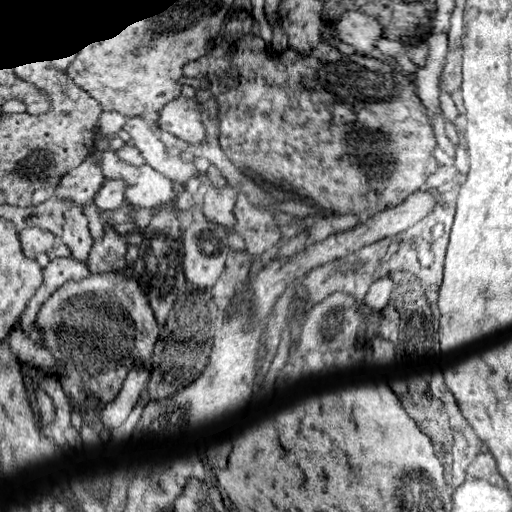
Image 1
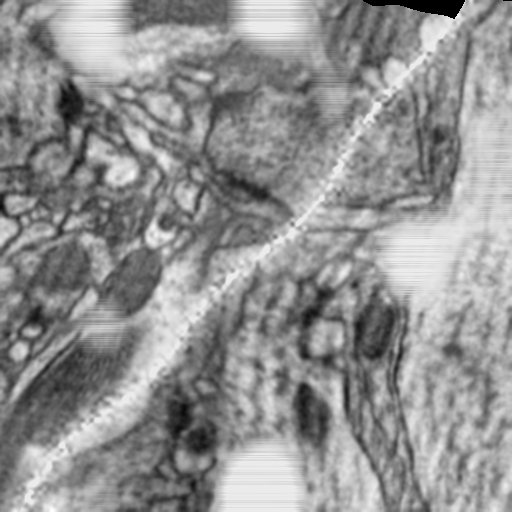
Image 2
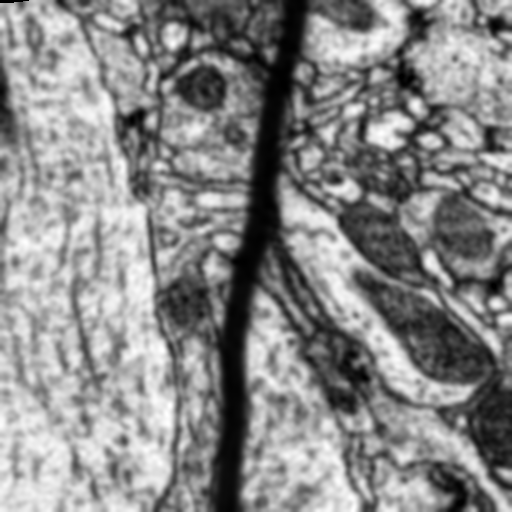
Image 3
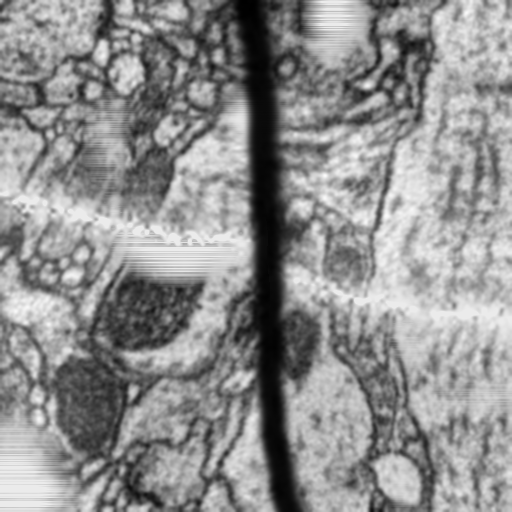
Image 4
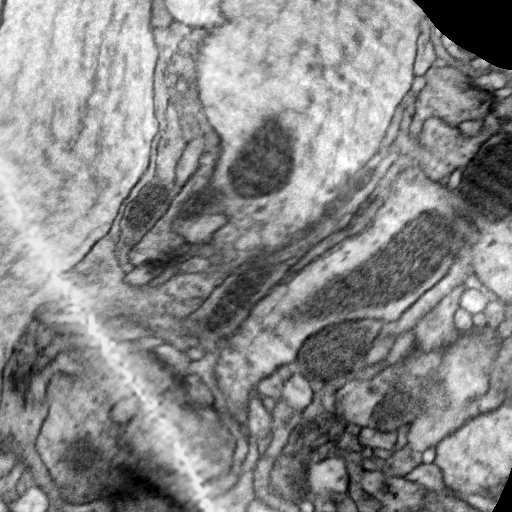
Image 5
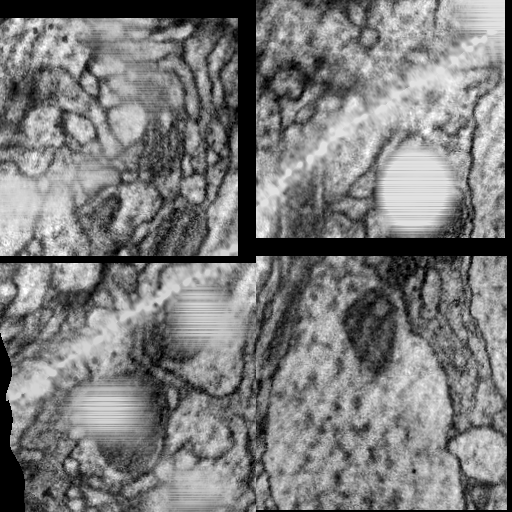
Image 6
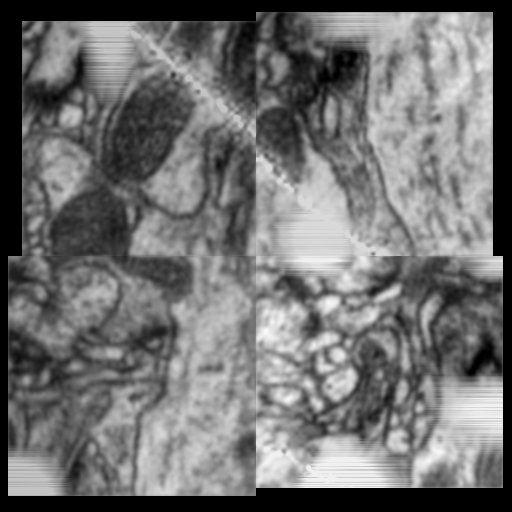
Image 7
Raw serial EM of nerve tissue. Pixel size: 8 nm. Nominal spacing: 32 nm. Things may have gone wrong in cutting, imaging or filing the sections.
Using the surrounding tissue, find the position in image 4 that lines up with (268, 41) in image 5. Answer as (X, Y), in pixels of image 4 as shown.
(325, 450)

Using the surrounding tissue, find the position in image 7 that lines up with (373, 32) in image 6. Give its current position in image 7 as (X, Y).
(55, 308)

